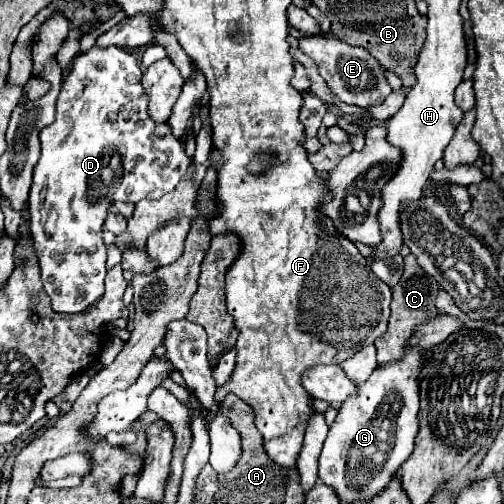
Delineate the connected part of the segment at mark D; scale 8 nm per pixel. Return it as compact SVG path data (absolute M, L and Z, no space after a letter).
M93 45L73 59L61 83L55 121L39 133L41 157L33 171L29 229L39 257L43 289L57 313L85 311L105 291L107 251L103 245L103 221L109 205L113 201L137 203L141 199L159 199L167 191L173 191L191 165L191 157L187 157L183 143L171 135L171 127L167 123L155 123L149 117L149 97L141 87L141 75L141 67L131 53L119 47Z

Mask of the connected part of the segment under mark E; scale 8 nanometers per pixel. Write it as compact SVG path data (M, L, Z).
M333 37L299 39L299 47L303 53L313 57L313 61L317 63L319 75L325 79L329 89L347 105L357 105L357 107L377 105L377 103L383 103L383 99L391 93L391 87L387 83L381 63L373 55L369 55L369 51L365 51L363 47L353 47Z

